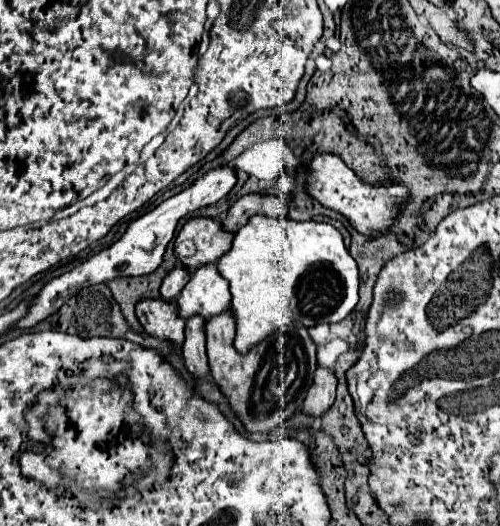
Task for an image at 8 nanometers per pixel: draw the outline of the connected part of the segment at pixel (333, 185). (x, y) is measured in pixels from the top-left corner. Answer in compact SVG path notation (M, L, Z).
M320 154L312 160L306 182L310 196L314 196L322 206L344 214L356 230L368 236L386 232L400 212L400 204L408 198L408 190L402 184L390 184L388 188L382 188L380 184L364 184L338 156L332 154Z

